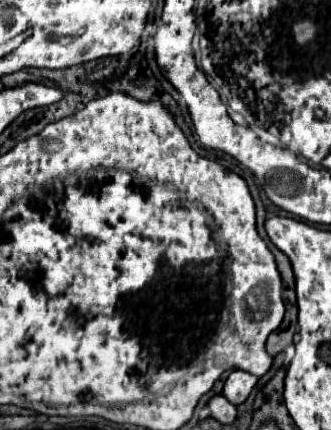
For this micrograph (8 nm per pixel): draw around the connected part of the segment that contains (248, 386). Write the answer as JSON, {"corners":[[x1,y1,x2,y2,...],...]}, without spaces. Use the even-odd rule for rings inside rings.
{"corners":[[241,369,231,371,231,375,229,375,227,381,225,381,223,395,225,395,233,405,239,405,239,403,243,403,243,401,249,397,251,389,255,387,255,383,257,383,257,377,255,377,255,375,247,373,247,371,241,371]]}

